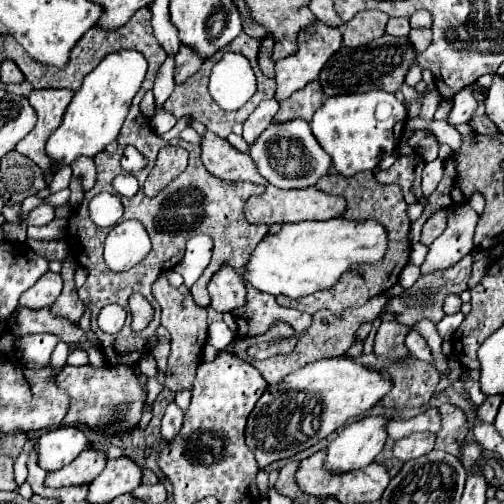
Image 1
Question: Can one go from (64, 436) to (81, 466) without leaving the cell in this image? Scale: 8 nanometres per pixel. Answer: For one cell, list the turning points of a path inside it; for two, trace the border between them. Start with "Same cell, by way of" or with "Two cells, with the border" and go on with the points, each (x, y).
Two cells, with the border (47, 473), (63, 469), (86, 449), (93, 446)

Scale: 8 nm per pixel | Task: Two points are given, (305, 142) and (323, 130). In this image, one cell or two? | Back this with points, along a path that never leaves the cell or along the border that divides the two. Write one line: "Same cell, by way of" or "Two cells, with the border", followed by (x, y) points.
Two cells, with the border (309, 122), (314, 137), (316, 137), (318, 143), (324, 148), (324, 151), (326, 151), (326, 153), (328, 153), (328, 155), (331, 157), (331, 165)

